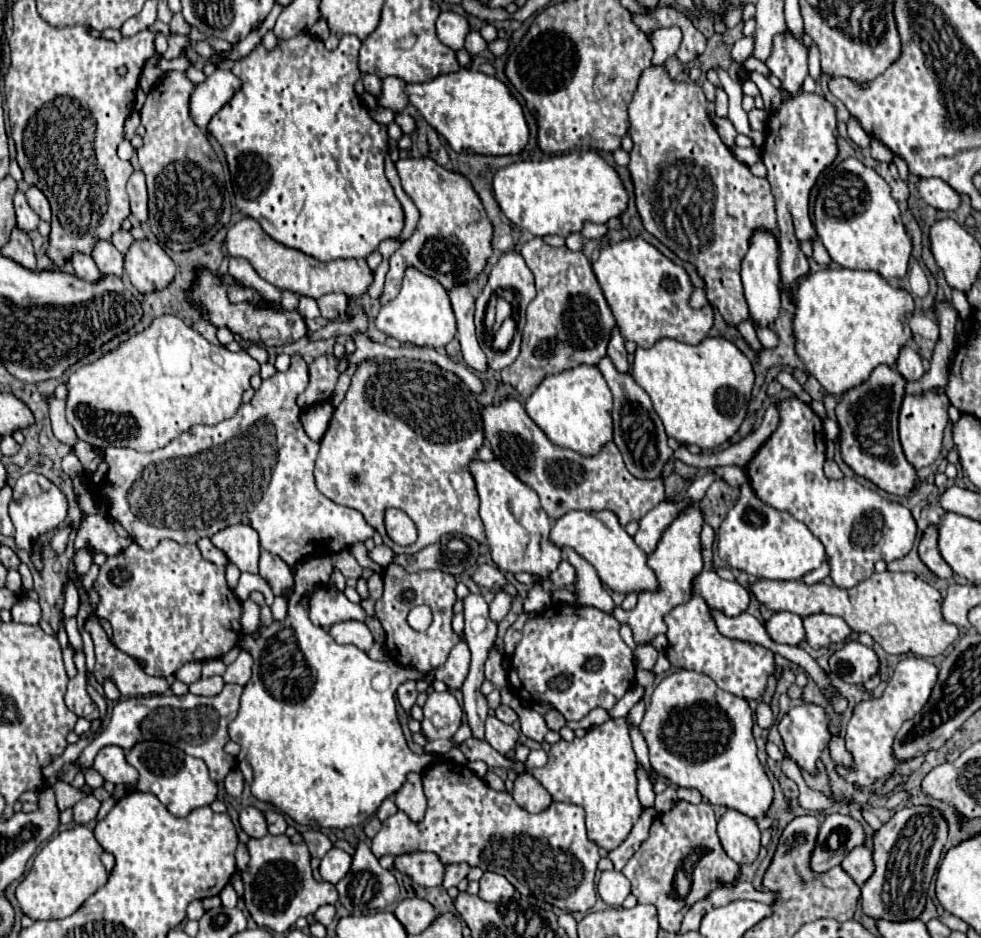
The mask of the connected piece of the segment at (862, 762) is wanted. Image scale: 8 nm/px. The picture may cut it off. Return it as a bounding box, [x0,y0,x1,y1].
[835,657,937,789]

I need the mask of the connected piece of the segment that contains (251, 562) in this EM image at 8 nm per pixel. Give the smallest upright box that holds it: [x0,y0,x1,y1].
[211,525,259,573]

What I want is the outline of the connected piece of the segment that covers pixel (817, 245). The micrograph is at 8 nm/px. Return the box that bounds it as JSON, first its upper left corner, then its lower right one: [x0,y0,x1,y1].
[812,239,833,266]

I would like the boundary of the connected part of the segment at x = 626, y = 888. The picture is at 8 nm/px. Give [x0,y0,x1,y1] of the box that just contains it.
[599,871,631,907]

